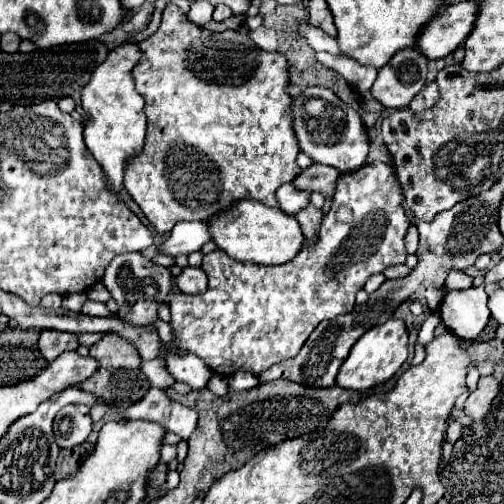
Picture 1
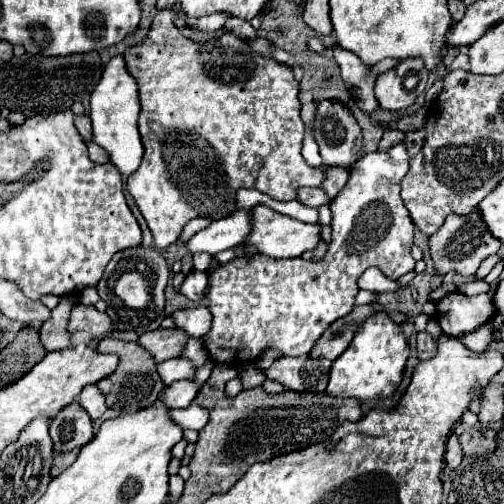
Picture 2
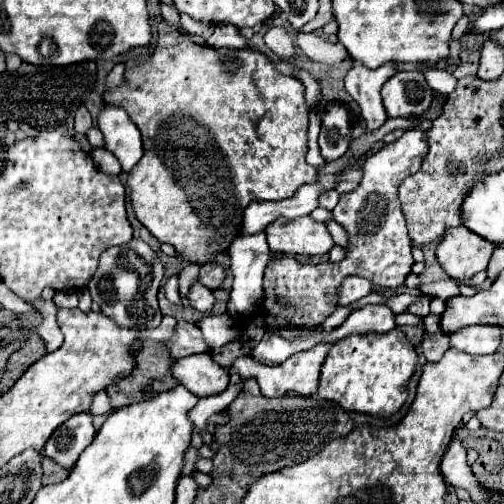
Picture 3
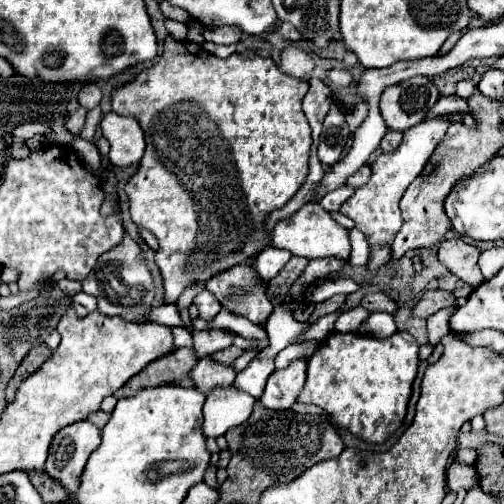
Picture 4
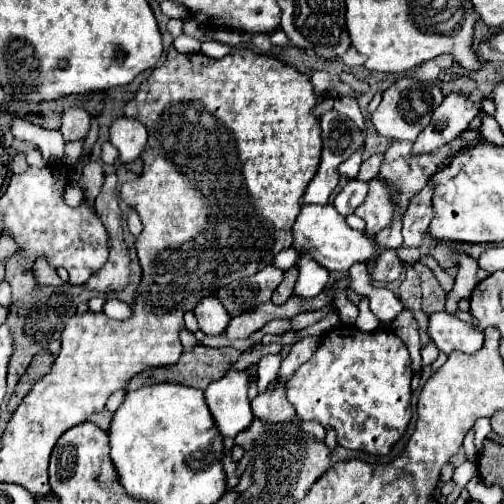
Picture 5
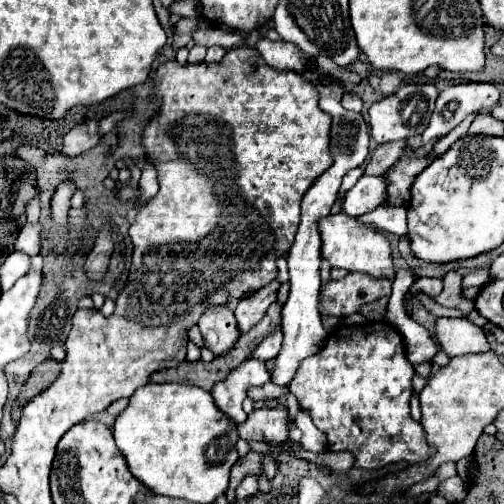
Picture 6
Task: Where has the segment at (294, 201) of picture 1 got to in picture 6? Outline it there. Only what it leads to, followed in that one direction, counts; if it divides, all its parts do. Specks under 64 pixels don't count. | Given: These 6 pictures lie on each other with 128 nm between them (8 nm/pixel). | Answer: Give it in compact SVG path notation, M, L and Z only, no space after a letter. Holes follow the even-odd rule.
M362 174L360 180L346 192L342 200L342 212L348 216L362 216L380 206L386 196L384 176Z

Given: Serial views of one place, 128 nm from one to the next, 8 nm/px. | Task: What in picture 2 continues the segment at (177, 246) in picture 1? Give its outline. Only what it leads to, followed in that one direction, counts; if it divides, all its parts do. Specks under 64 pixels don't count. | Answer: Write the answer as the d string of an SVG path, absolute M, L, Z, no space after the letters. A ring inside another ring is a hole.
M240 210L240 212L234 212L226 218L222 218L222 220L216 220L208 228L196 232L188 240L188 244L186 244L188 252L190 254L208 252L214 256L216 252L234 248L248 234L248 224L250 224L250 212L248 210Z

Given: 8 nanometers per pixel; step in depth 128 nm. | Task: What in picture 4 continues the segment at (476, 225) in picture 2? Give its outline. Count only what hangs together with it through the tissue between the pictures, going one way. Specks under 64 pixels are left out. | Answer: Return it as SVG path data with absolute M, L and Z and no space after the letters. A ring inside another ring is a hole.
M454 238L454 240L444 240L440 244L438 260L466 284L480 284L484 280L478 268L480 252L482 252L480 248L470 246L460 238Z

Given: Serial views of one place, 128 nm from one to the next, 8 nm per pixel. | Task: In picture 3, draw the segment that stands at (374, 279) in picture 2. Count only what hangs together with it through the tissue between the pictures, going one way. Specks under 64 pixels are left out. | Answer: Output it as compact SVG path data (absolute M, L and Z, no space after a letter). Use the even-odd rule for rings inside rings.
M350 276L344 280L344 284L340 286L340 294L344 296L344 300L340 304L350 304L354 300L360 300L364 296L368 296L374 290L374 284L368 278L362 276Z

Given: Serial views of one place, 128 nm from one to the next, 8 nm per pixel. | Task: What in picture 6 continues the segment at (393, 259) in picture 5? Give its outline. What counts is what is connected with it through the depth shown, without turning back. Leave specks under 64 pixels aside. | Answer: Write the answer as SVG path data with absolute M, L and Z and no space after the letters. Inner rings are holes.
M350 272L346 278L334 282L330 280L322 292L320 292L320 310L326 312L326 314L332 314L332 316L350 316L354 314L362 304L368 304L380 296L390 296L390 288L392 288L392 280L388 278L374 278L374 276L368 276L364 272Z

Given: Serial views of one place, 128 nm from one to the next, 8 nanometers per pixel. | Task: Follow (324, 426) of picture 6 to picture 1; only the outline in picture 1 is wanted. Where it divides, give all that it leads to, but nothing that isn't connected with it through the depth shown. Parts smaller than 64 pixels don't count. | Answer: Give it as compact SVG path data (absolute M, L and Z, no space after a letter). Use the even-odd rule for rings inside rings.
M390 318L388 322L380 326L372 326L354 346L350 356L344 360L340 372L338 372L338 386L350 388L350 390L368 390L376 384L382 384L390 380L398 368L408 358L408 330L402 320Z

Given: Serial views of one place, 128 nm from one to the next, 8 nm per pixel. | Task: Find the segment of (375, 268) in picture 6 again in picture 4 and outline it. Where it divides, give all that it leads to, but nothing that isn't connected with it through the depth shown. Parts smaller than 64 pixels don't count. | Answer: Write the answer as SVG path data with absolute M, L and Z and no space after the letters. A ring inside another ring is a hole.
M312 204L312 208L300 208L292 218L280 220L274 226L272 232L272 246L276 248L286 248L294 256L304 256L304 258L324 258L324 256L340 256L348 258L350 254L350 242L348 242L348 230L336 224L330 214L320 208L320 204Z

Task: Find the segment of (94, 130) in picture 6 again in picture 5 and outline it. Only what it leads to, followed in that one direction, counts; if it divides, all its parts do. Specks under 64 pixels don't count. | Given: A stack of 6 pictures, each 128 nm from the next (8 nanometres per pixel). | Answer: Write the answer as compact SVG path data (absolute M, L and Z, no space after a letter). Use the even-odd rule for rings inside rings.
M68 108L62 112L62 136L66 142L70 140L80 140L88 134L90 130L90 120L88 120L88 112L82 108Z

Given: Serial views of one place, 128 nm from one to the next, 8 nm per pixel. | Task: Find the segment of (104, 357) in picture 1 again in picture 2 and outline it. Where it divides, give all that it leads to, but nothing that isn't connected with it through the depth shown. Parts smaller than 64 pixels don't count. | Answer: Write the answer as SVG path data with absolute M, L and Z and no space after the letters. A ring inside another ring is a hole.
M100 340L98 344L98 352L102 354L116 354L118 352L118 368L102 378L96 386L98 390L108 396L110 400L110 410L122 414L122 412L136 412L140 408L148 408L152 406L160 392L164 390L164 384L160 388L160 376L156 374L156 362L152 360L152 356L138 344L138 342L122 342L122 340Z

